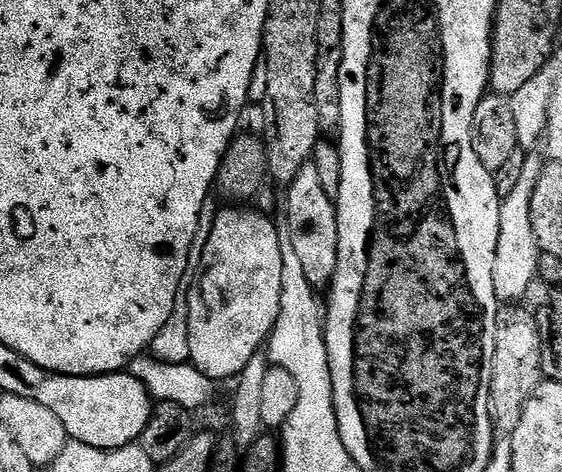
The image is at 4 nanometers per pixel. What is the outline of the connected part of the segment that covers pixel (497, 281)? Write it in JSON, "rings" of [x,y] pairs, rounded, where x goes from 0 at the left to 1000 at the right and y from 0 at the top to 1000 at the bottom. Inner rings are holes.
{"rings":[[[941,328],[915,405],[907,405],[907,413],[895,417],[890,428],[886,532],[879,540],[879,612],[891,642],[931,640],[947,593],[954,595],[957,587],[963,534],[957,498],[950,498],[950,472],[943,464],[943,430],[950,422],[950,396],[957,396],[957,379],[970,347],[970,335]]]}

